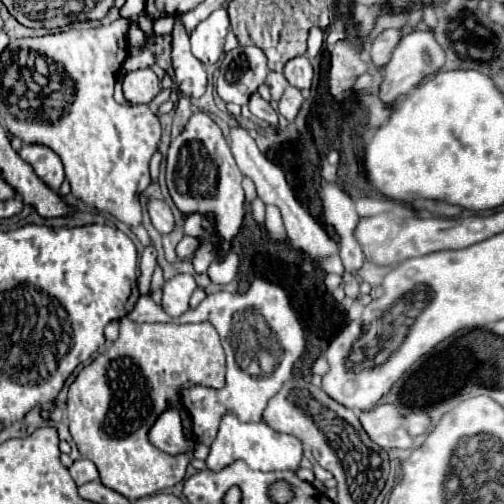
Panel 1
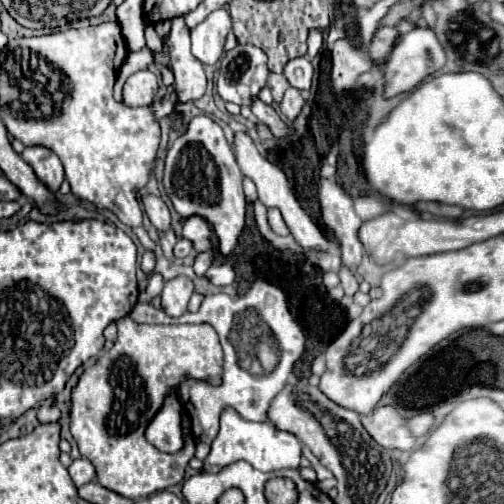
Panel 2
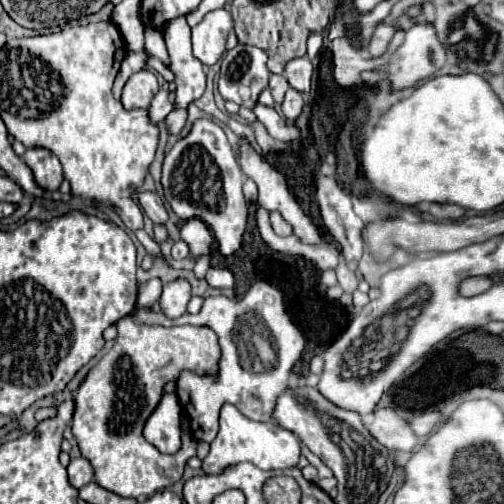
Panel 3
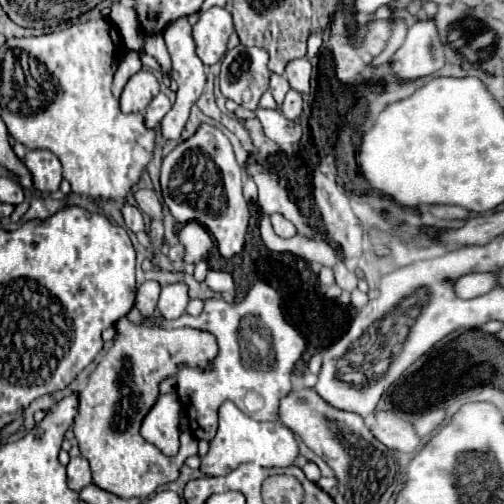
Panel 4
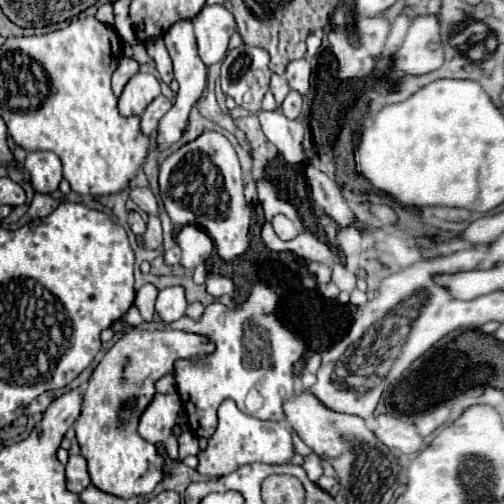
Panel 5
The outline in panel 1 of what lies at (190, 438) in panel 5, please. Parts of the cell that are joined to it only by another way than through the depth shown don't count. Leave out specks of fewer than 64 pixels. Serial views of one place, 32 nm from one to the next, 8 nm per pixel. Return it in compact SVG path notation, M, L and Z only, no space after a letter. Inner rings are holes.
M128 318L120 320L118 340L106 350L106 354L98 354L92 364L82 368L70 384L66 398L70 434L78 446L78 452L98 466L104 486L120 492L128 500L138 500L164 488L172 488L184 480L192 454L171 456L156 450L156 470L160 476L154 476L154 444L148 440L148 426L138 424L152 424L154 410L164 410L168 404L178 406L182 390L196 384L224 388L224 348L212 324L136 324Z

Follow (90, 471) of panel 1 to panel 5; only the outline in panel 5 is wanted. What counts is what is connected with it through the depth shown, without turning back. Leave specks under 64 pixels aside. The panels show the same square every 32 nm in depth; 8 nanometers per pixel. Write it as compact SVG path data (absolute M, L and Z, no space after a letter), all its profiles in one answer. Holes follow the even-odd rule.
M70 456L66 464L66 488L70 492L80 494L86 486L90 486L90 472L84 456Z

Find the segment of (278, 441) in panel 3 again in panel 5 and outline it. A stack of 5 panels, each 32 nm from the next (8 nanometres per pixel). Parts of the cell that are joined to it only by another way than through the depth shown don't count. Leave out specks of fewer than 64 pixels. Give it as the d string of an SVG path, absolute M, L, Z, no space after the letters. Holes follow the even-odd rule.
M224 400L218 408L218 428L214 436L208 440L206 452L200 452L200 464L198 472L210 478L216 476L226 476L234 472L242 464L250 462L260 462L260 464L288 464L294 456L294 442L292 442L292 432L284 422L264 422L256 420L252 416L246 416L236 408L232 400Z

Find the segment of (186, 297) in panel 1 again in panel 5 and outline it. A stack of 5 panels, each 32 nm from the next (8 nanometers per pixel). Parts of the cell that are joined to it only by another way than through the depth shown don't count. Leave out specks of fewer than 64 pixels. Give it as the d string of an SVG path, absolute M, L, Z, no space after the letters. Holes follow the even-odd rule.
M168 286L158 294L156 312L164 322L174 322L186 312L186 304L186 290L182 286Z

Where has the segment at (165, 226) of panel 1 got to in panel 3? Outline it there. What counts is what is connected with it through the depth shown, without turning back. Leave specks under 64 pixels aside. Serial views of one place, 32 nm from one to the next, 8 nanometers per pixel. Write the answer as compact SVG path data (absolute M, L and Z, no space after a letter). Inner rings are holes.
M140 192L140 194L138 194L138 204L142 206L142 210L148 214L148 218L150 218L154 224L166 226L166 222L168 222L168 212L166 212L164 202L160 200L160 196L156 196L156 194L152 194L152 192Z

